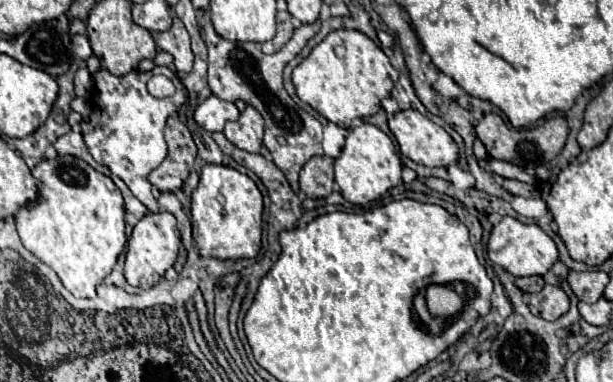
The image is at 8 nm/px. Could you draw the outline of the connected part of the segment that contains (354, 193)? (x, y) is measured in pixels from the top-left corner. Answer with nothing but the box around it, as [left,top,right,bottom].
[335,123,401,205]

